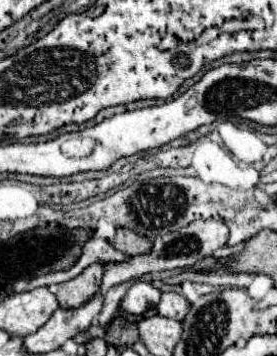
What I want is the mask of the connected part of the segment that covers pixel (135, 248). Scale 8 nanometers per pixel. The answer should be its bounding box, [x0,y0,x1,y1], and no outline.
[114,227,150,255]

